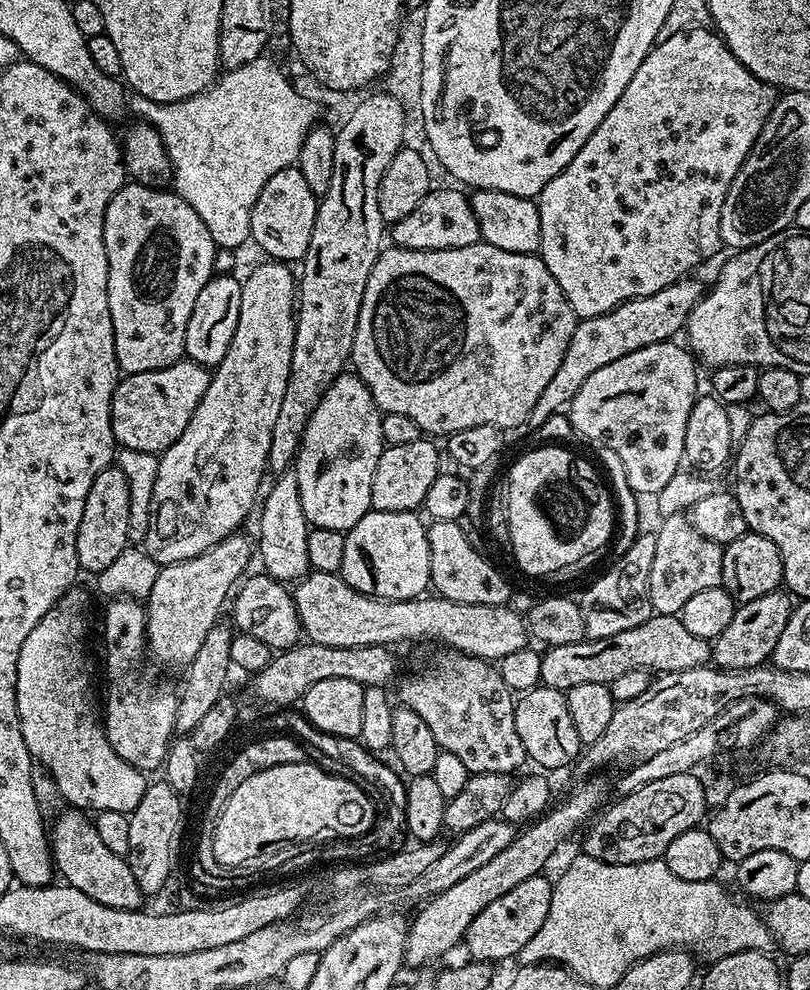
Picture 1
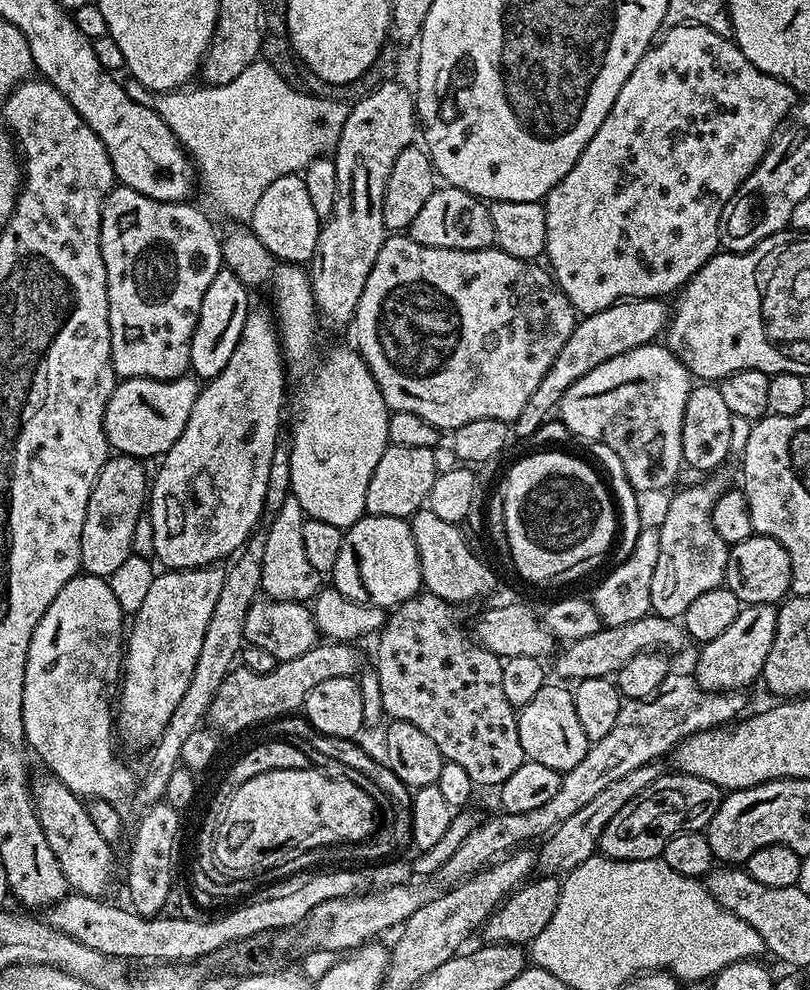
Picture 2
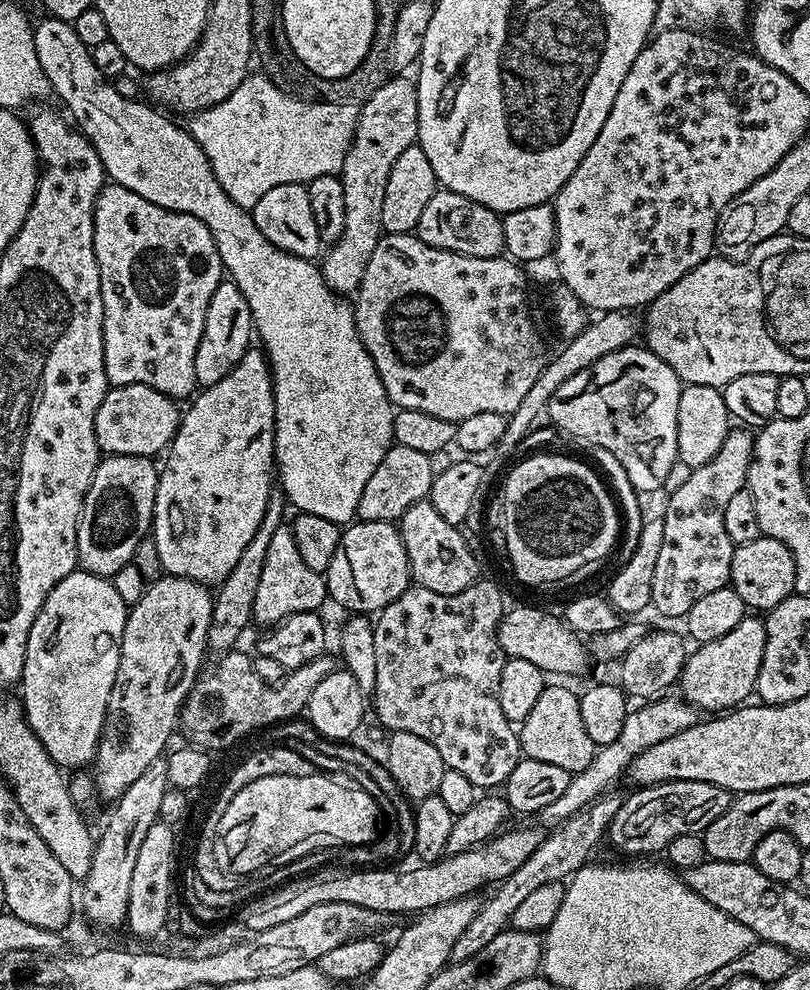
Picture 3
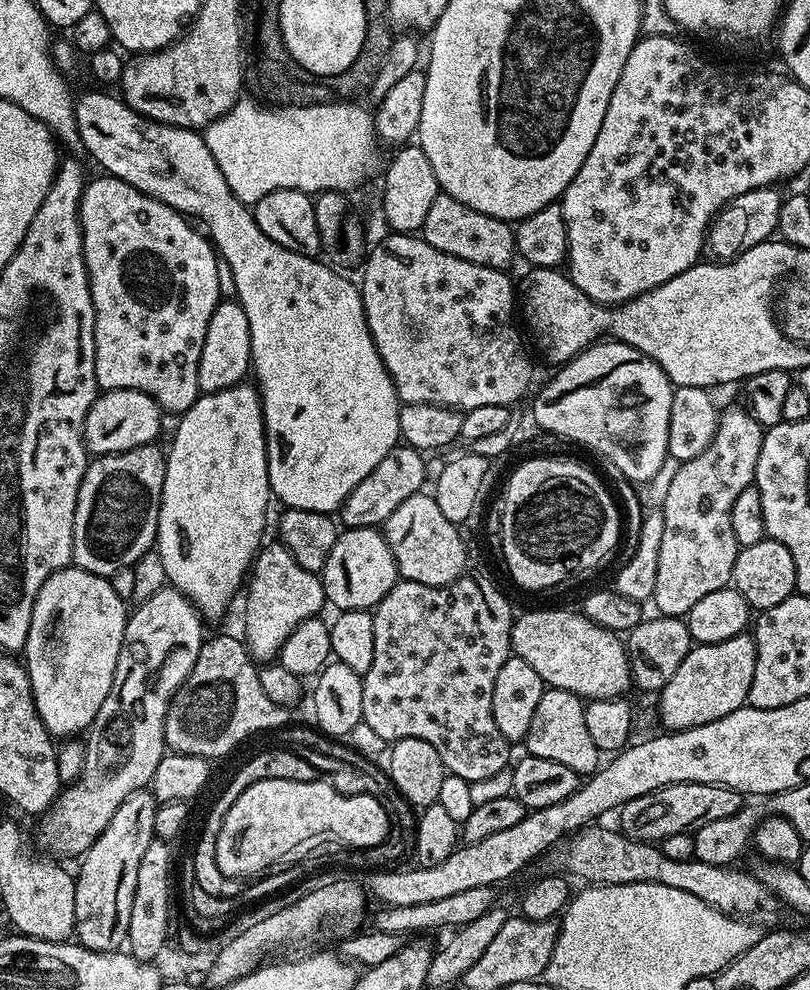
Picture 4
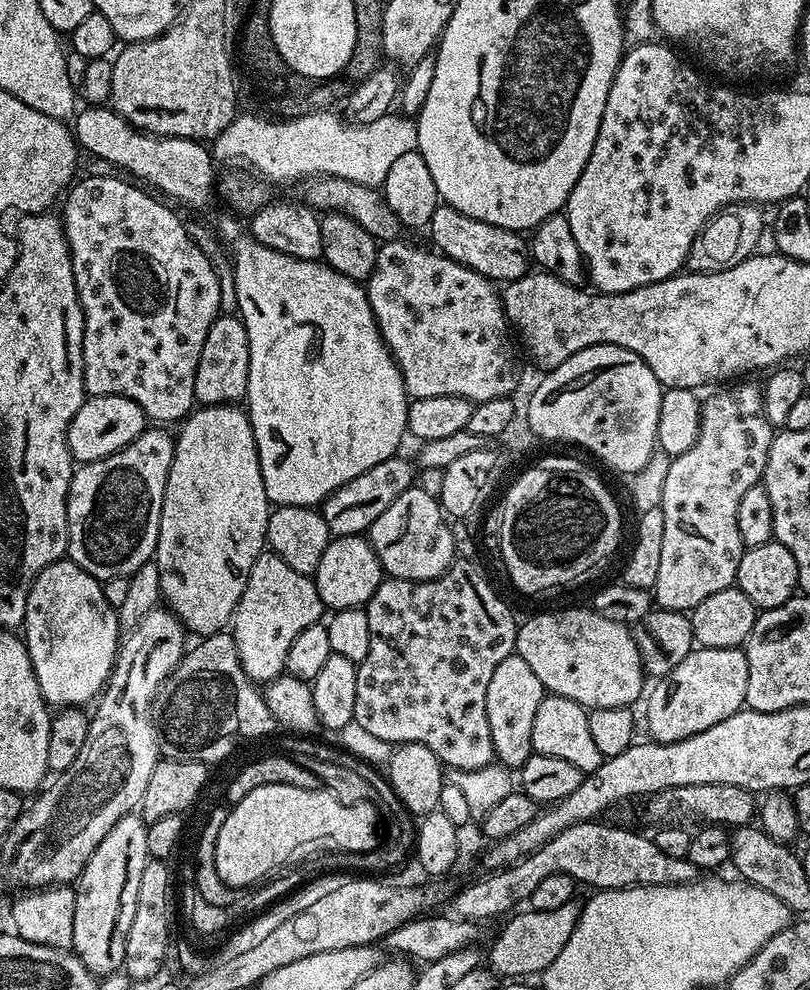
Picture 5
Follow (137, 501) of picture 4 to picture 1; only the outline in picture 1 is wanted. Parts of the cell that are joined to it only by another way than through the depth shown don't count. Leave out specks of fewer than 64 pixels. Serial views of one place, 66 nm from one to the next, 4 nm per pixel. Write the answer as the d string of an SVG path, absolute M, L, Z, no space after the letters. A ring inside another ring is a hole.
M118 466L103 468L86 494L86 506L82 510L82 522L78 526L76 549L78 562L86 573L95 574L106 570L122 550L129 547L128 523L130 522L130 486L126 474Z

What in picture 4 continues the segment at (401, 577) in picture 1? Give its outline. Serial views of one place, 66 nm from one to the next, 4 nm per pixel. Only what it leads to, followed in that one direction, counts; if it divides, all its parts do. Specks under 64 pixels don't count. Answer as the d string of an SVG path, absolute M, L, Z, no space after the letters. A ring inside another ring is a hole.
M344 528L334 542L334 550L330 550L330 558L326 558L326 566L322 573L324 582L324 599L336 610L375 609L378 602L395 586L398 579L394 554L384 540L383 531L375 528Z

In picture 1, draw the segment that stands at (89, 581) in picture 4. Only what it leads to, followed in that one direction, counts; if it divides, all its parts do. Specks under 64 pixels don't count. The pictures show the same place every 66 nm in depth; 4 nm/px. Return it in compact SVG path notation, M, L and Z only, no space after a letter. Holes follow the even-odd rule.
M73 586L69 588L64 597L42 618L42 622L38 622L38 626L34 626L34 630L30 630L26 642L22 642L22 650L18 654L18 682L16 683L22 738L26 738L26 746L30 750L33 761L55 780L59 799L61 801L64 799L65 805L87 810L92 814L97 812L127 812L130 814L136 809L138 802L142 802L142 794L146 794L150 780L140 769L130 766L130 762L118 758L118 754L110 746L108 736L104 733L102 716L98 711L98 688L96 692L95 686L92 685L92 660L88 657L87 650L84 649L84 643L88 640L88 592L80 587Z

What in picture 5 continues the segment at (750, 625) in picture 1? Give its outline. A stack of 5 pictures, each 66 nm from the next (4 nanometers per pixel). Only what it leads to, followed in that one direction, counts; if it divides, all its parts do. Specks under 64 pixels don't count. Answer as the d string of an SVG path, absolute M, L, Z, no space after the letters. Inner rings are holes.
M693 647L686 658L675 661L671 665L665 680L660 680L647 693L648 709L642 712L642 720L648 723L648 732L657 744L678 742L682 738L690 738L694 734L702 734L702 730L710 730L718 722L730 718L734 713L745 707L746 698L746 654L743 647L739 648L702 648Z

